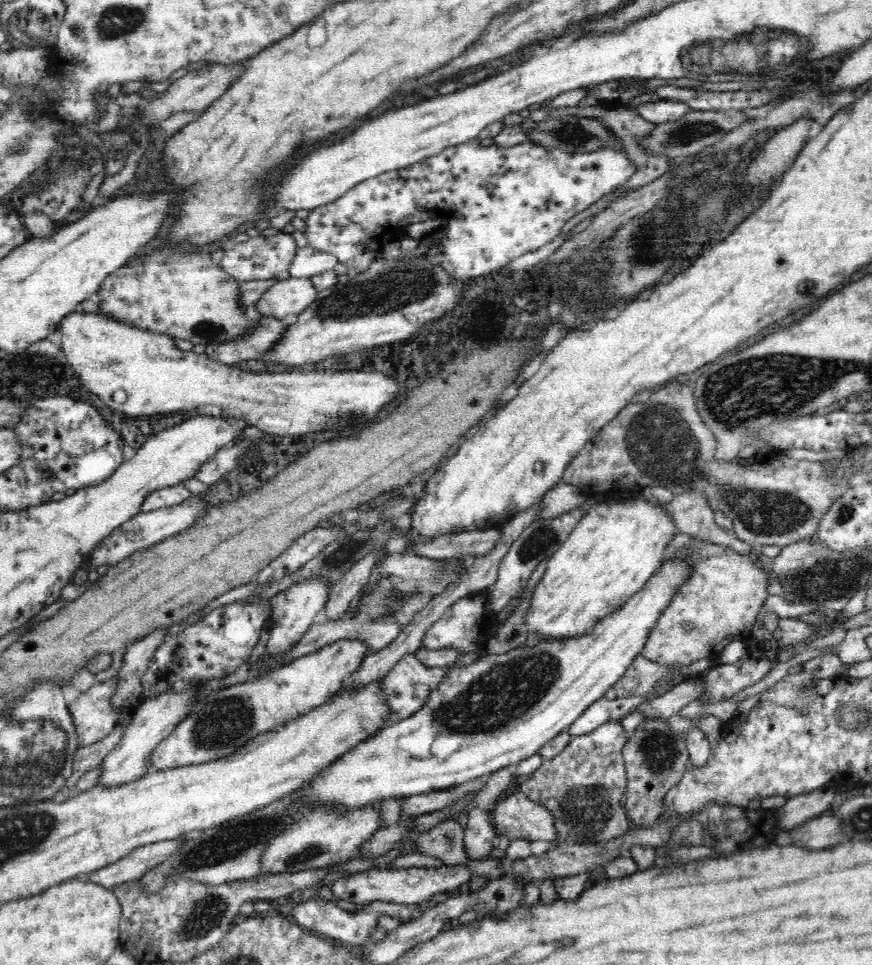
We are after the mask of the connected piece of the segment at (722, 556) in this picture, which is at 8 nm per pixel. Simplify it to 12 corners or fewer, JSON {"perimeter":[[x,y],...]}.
{"perimeter":[[674,534],[691,573],[641,656],[717,663],[750,640],[768,598],[761,563]]}

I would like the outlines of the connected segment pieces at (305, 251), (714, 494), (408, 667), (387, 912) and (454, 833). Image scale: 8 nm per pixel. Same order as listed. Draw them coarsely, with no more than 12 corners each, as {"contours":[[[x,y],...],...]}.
{"contours":[[[307,245],[297,250],[288,272],[310,278],[334,270],[334,254]],[[693,389],[630,401],[561,482],[699,492],[753,547],[812,538],[852,486],[774,450],[714,459]],[[406,654],[383,677],[386,725],[410,718],[451,672]],[[447,893],[411,905],[373,900],[357,912],[315,897],[292,914],[301,929],[355,948],[380,916],[407,923]],[[456,820],[422,831],[419,853],[444,865],[467,863],[465,828]]]}

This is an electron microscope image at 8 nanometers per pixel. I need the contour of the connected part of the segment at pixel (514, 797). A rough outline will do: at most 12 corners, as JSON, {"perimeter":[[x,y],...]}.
{"perimeter":[[522,791],[498,799],[491,819],[510,841],[557,844],[551,812]]}

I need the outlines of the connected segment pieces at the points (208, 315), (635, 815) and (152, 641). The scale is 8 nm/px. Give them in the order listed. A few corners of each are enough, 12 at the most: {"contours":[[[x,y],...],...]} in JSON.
{"contours":[[[160,246],[102,282],[103,315],[190,340],[253,331],[206,252]],[[645,717],[628,734],[632,827],[661,816],[690,759],[687,735]],[[168,629],[130,645],[118,670],[111,705],[117,726],[129,724],[144,700],[142,675]]]}

